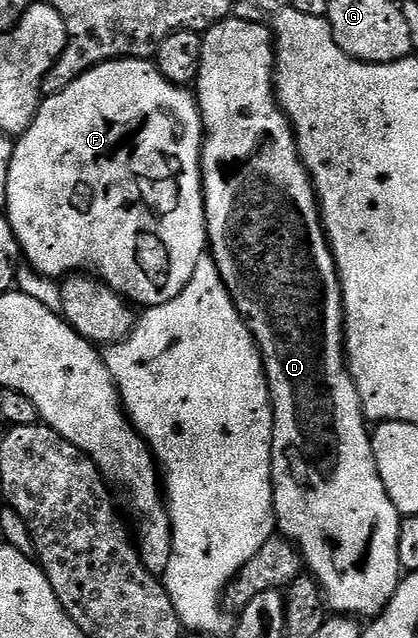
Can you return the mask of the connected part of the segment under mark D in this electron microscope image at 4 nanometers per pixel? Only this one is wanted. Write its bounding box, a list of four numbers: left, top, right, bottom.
[193,19,401,619]

